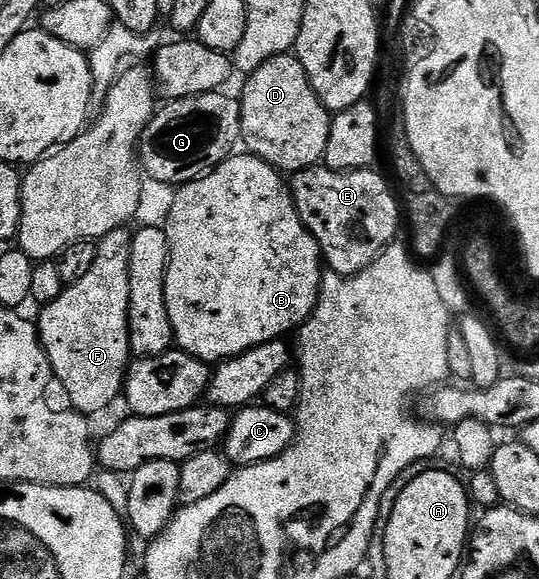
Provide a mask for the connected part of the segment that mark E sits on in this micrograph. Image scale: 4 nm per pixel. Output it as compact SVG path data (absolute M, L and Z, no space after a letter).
M324 165L309 167L292 176L291 190L303 225L321 246L324 266L337 275L358 275L371 266L396 240L397 226L403 223L402 208L397 208L388 181L377 169L332 171Z

